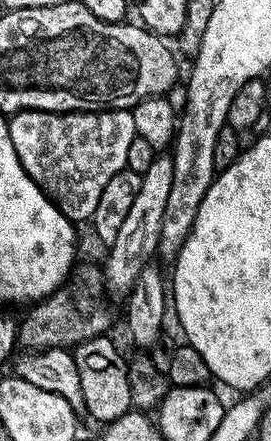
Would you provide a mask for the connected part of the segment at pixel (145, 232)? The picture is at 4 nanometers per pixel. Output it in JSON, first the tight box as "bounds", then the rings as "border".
{"bounds":[102,156,173,296],"border":[[[156,156],[142,175],[141,189],[137,191],[129,216],[125,216],[117,232],[117,240],[106,251],[107,264],[102,267],[106,289],[116,290],[120,296],[131,291],[137,276],[141,276],[144,268],[152,265],[156,257],[161,240],[161,220],[165,220],[165,204],[169,204],[169,192],[173,189],[173,160],[170,156]]]}

